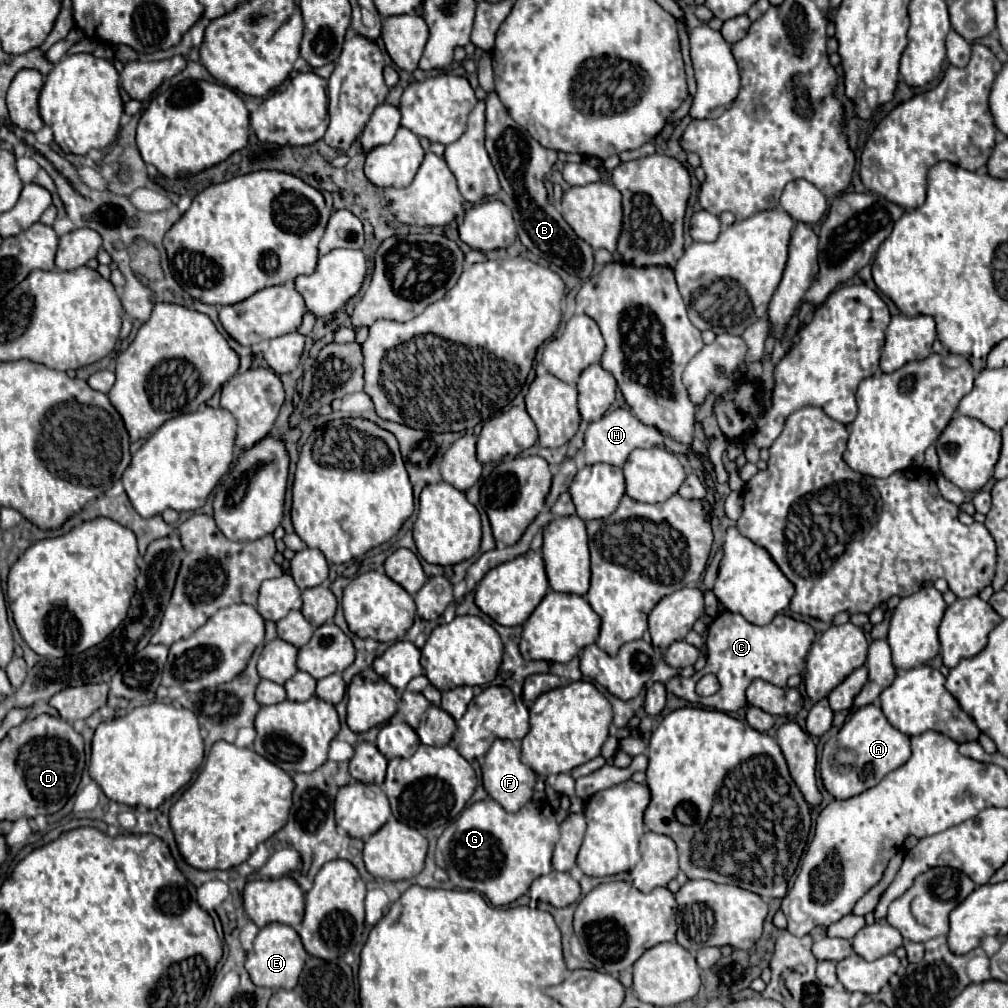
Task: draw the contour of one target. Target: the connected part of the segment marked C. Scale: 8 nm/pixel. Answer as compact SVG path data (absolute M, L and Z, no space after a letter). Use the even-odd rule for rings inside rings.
M722 612L714 618L714 622L708 628L706 666L690 678L672 676L666 684L666 688L674 696L684 698L692 704L700 704L704 708L714 708L714 710L728 712L728 714L738 712L740 708L744 708L748 704L744 692L752 680L762 678L774 686L784 688L786 680L790 676L802 674L806 668L806 654L808 654L814 638L816 638L816 634L814 634L814 628L810 624L806 624L802 620L794 620L792 616L786 616L786 614L778 614L766 626L756 626L756 624L746 622L740 614ZM710 672L716 674L716 678L720 682L720 690L714 696L702 698L694 692L694 686L704 674L710 674Z

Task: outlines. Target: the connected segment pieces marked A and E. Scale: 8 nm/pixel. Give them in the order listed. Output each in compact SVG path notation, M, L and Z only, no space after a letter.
M874 704L858 708L836 736L822 750L820 770L824 788L838 800L852 798L876 786L888 772L900 768L910 758L910 738L888 724L882 710Z
M272 922L272 924L260 928L258 936L254 938L254 948L246 956L246 970L248 970L248 974L256 986L290 990L298 982L298 976L304 968L306 958L308 958L308 954L302 946L298 932L292 926Z

